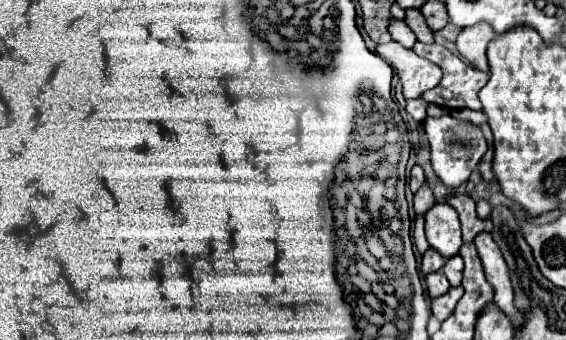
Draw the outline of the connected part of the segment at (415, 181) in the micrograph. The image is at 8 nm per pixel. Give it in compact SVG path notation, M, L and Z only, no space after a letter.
M414 165L412 173L410 173L410 189L412 189L412 193L416 193L424 181L426 181L424 179L424 169L420 165Z

